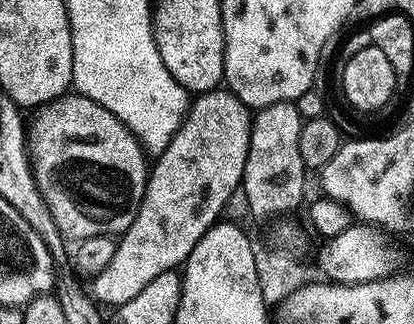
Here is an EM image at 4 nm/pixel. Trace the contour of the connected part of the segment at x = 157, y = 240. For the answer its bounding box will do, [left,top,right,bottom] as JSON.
[91,90,251,306]

